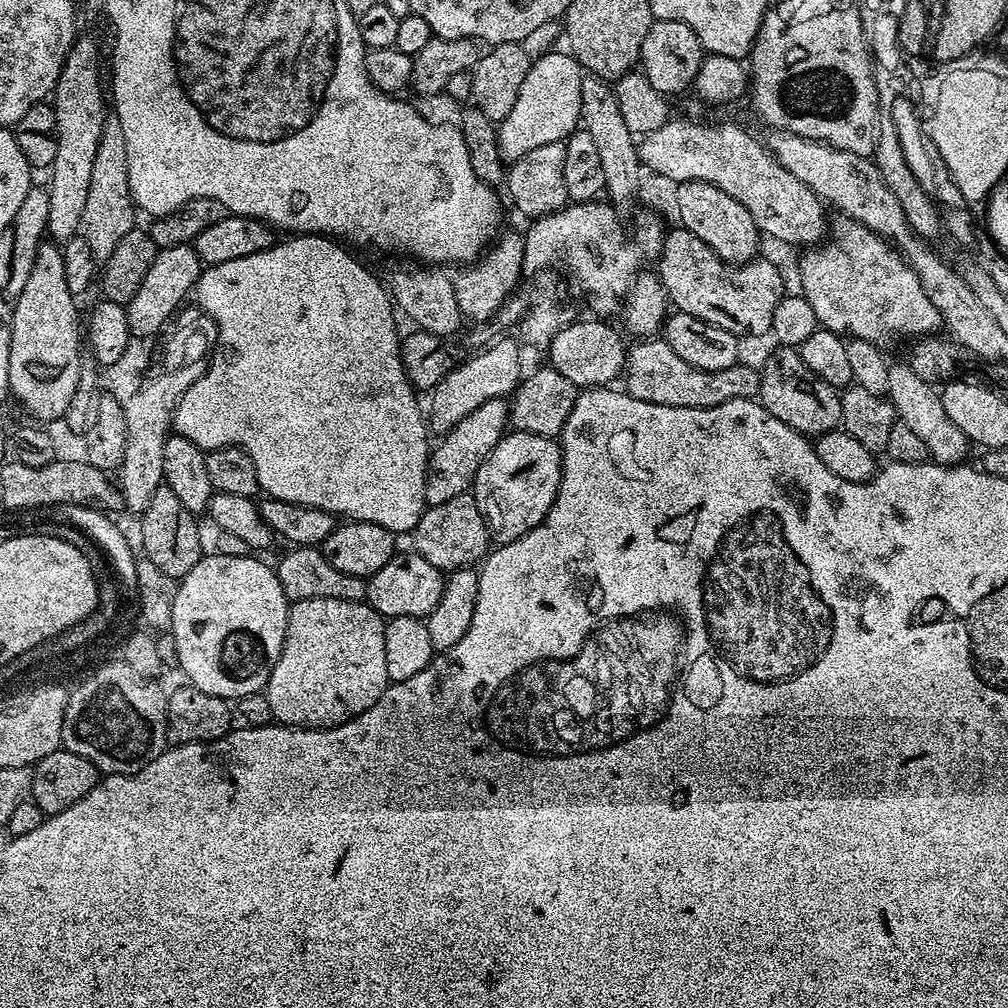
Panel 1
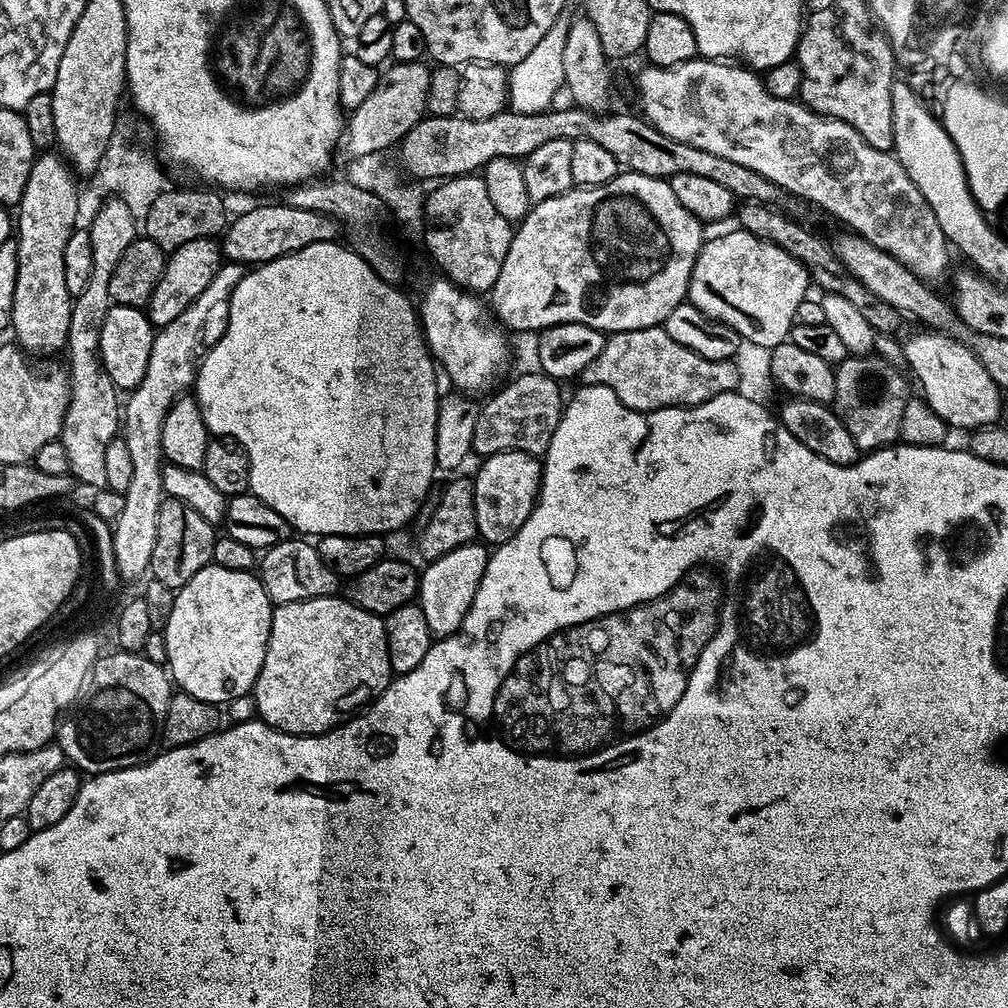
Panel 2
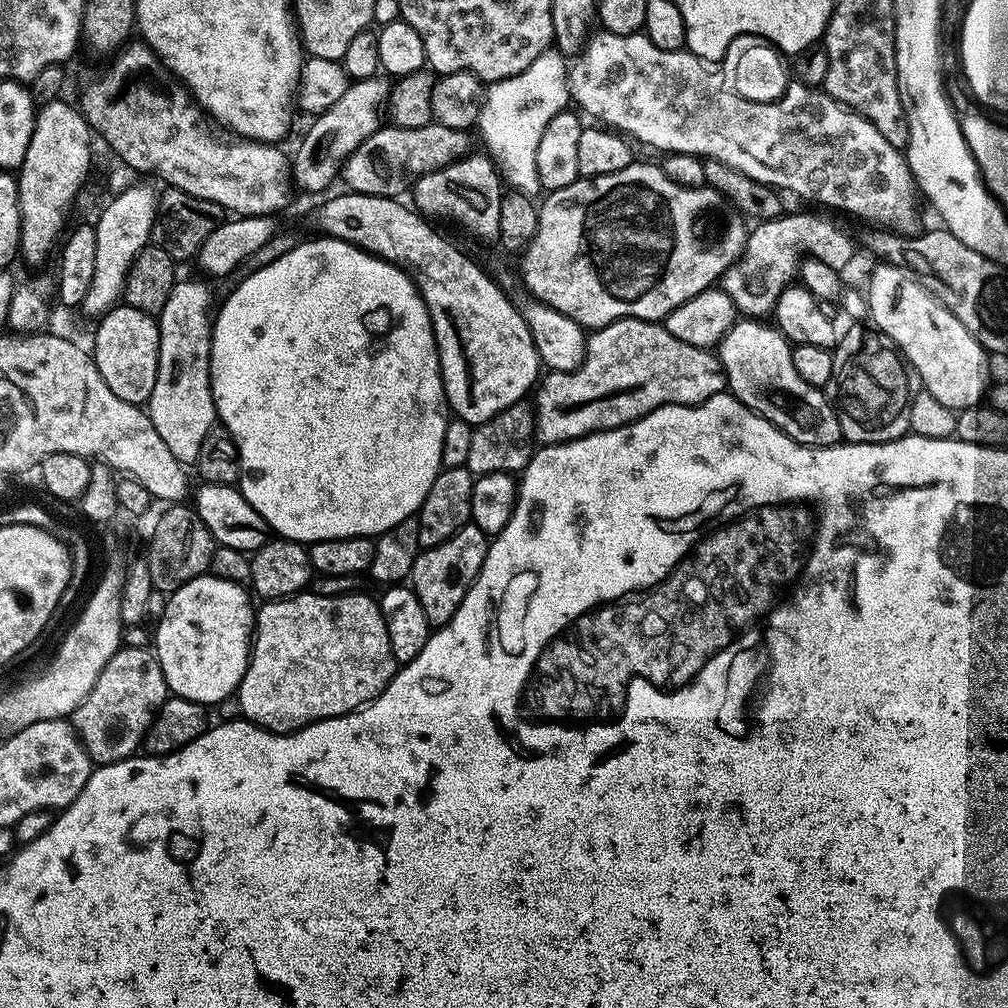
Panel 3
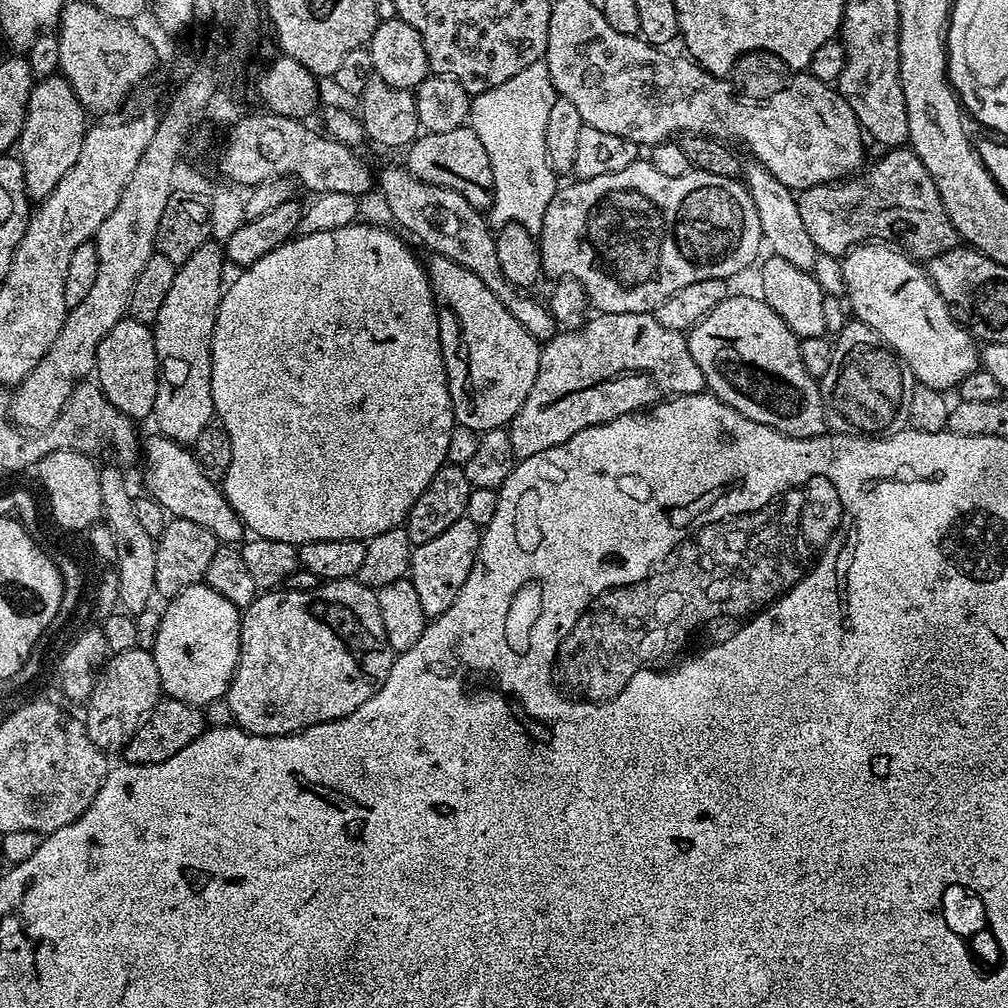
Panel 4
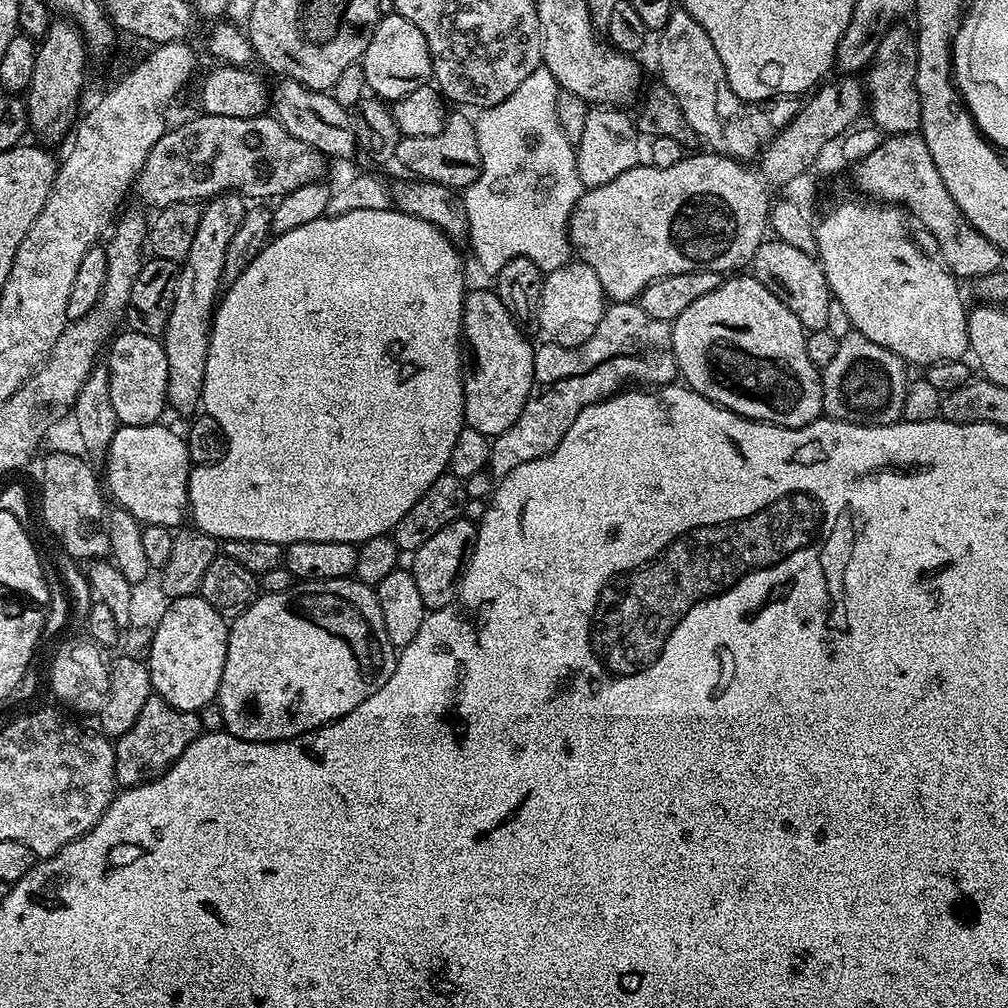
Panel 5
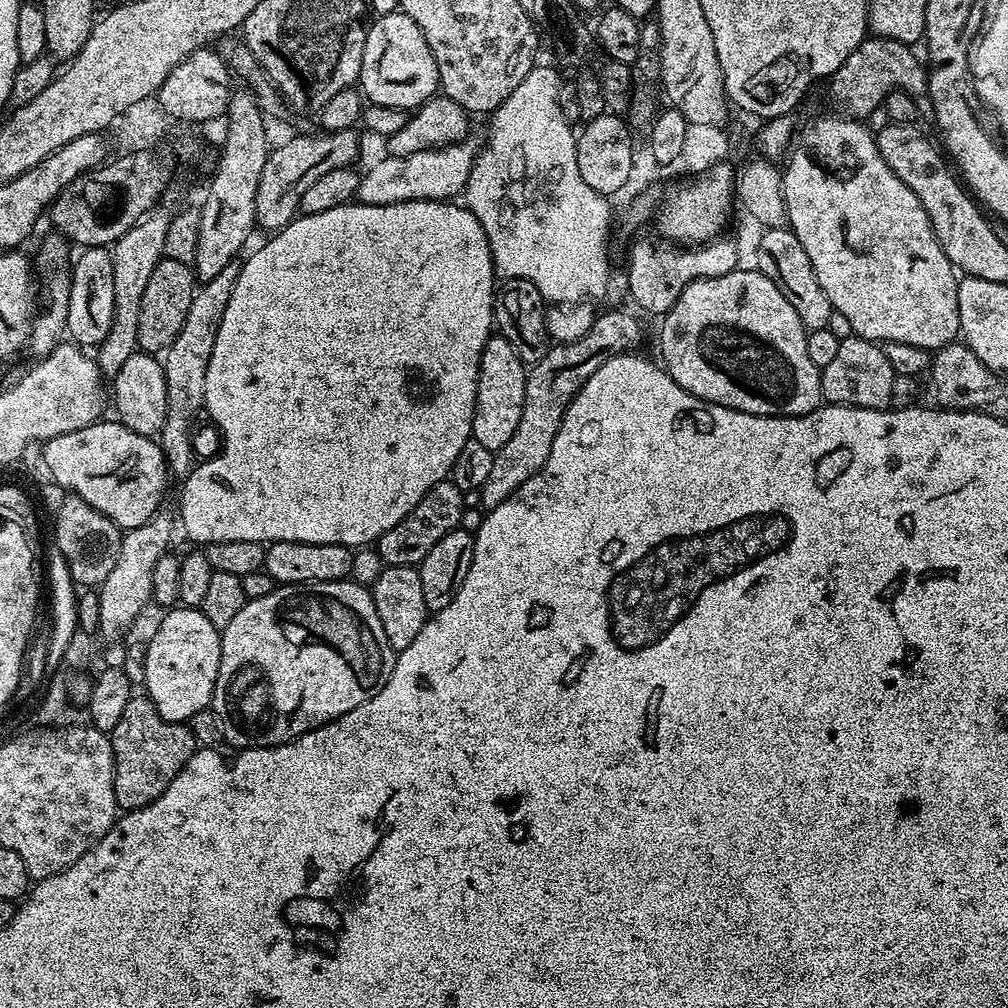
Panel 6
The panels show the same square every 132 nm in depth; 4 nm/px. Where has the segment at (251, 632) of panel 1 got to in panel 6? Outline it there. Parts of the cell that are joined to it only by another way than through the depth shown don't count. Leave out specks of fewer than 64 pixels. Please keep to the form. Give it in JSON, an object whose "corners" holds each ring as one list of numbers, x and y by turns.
{"corners":[[173,606,165,611,157,634,144,650,142,681,148,687,148,699,164,720,183,724,211,705,220,665,220,633,199,607]]}

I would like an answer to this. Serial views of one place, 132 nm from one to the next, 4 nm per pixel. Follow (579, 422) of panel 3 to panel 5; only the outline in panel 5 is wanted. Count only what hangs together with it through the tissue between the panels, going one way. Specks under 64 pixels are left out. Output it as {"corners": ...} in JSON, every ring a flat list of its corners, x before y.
{"corners":[[612,302,605,307,602,314,601,321,597,324,597,329,594,330,590,338,586,339,586,342,582,342,576,348,564,348,555,342,544,342,540,348,535,349,536,357,534,358,534,382,532,383,532,389,530,394,526,398,526,406,522,410,522,414,518,418,518,422,514,422,514,426,510,426,510,430,506,430,501,436,495,437,491,441,491,452,489,454,489,460,487,465,487,471,491,473,493,477,503,478,506,474,510,474,510,470,514,470,518,466,522,466,526,462,534,462,538,458,542,458,546,454,550,454,558,446,558,442,562,442,562,438,566,434,566,430,570,430,570,426,574,422,574,418,578,418,578,414,582,414,582,410,586,410,586,406,591,404,597,404,599,400,606,400,609,396,616,395,625,386,633,380,633,385,636,386,663,386,673,383,677,379,678,373,676,370,676,359,672,353,672,326,667,320,659,320,658,318,650,318,650,314,646,314,646,310,642,310,639,303,636,302]]}

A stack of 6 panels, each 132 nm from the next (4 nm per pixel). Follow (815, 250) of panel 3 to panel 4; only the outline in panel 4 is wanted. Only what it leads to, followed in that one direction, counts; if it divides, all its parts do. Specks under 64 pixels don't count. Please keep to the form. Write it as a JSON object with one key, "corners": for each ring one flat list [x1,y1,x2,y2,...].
{"corners":[[908,146,890,148,883,154,881,160,871,161,857,175,834,184,810,186,799,193,802,222,806,222,817,249,823,255,843,258,865,242,891,241,895,232,916,258,931,258,957,247,961,238,946,214,930,170,922,166,922,158]]}

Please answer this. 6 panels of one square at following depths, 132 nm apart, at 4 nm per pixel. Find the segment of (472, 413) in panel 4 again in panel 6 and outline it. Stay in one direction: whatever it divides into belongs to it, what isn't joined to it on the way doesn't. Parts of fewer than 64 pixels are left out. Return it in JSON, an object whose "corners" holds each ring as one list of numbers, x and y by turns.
{"corners":[[494,334,486,342,480,359,478,390,476,391,476,417,472,420,472,438,486,446,486,449,497,452,510,442,514,430,518,430,518,418,522,418,522,406,526,398,528,373,522,358,506,342,506,338]]}

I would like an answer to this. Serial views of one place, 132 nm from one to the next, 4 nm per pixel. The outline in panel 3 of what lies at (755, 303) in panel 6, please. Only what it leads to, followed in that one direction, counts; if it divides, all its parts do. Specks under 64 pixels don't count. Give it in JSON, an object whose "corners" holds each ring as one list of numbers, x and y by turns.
{"corners":[[740,318,718,345,720,364,728,379,727,391,751,412,766,418,790,439,811,448,829,448,841,443,840,417,821,389,810,386,794,370,792,344,775,326,767,328,756,318]]}

